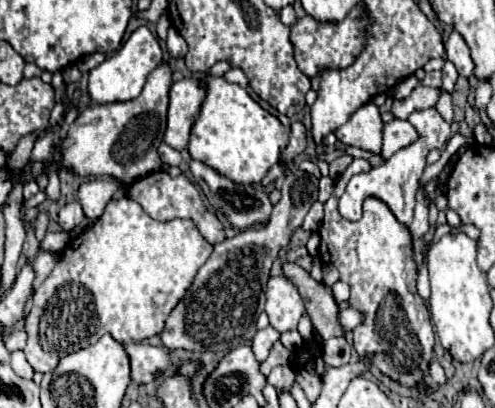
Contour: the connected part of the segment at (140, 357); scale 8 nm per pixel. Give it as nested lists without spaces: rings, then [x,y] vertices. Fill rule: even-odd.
[[[127,343],[125,345],[127,355],[131,359],[131,377],[137,383],[151,383],[157,377],[161,377],[169,363],[169,351],[167,347],[151,347],[141,343]]]

